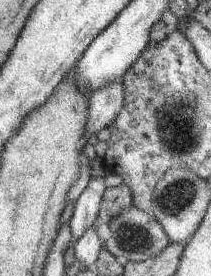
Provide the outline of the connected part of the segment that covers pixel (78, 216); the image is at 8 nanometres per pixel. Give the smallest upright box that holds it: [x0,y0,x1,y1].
[65,175,107,253]

